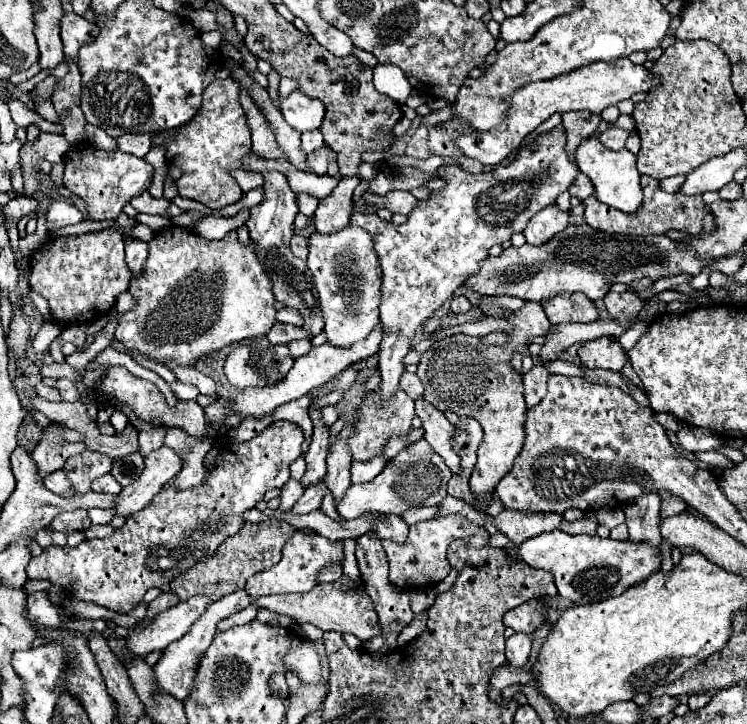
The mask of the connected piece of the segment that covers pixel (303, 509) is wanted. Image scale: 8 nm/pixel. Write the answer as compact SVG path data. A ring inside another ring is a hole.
M320 481L318 485L308 487L308 489L304 491L304 495L296 501L296 505L294 505L290 511L292 511L294 515L306 515L306 513L310 513L310 511L320 509L320 503L322 503L322 499L324 499L324 489L326 489L324 481Z

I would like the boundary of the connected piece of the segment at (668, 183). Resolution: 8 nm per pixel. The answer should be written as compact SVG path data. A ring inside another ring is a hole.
M676 175L676 177L662 179L662 181L660 181L660 189L662 189L662 191L666 191L666 193L676 193L676 191L680 189L680 185L682 185L682 181L684 181L684 179L686 179L684 175Z

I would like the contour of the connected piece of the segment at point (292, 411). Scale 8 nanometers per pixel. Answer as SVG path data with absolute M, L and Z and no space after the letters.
M304 395L302 399L280 405L272 413L274 419L286 419L286 421L292 421L304 429L304 445L302 445L304 453L306 453L310 437L312 437L312 423L310 423L310 415L308 415L308 405L310 405L310 395Z

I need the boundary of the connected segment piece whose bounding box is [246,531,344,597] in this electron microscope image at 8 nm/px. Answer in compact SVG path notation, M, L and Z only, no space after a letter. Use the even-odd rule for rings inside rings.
M296 531L284 545L280 563L264 573L250 577L246 583L246 591L250 597L262 597L262 595L274 595L274 593L282 593L282 595L284 593L304 593L316 585L316 575L322 567L332 565L332 563L342 563L342 559L344 559L344 553L342 553L342 547L338 545L338 541L330 541L316 533L308 535L302 531Z

